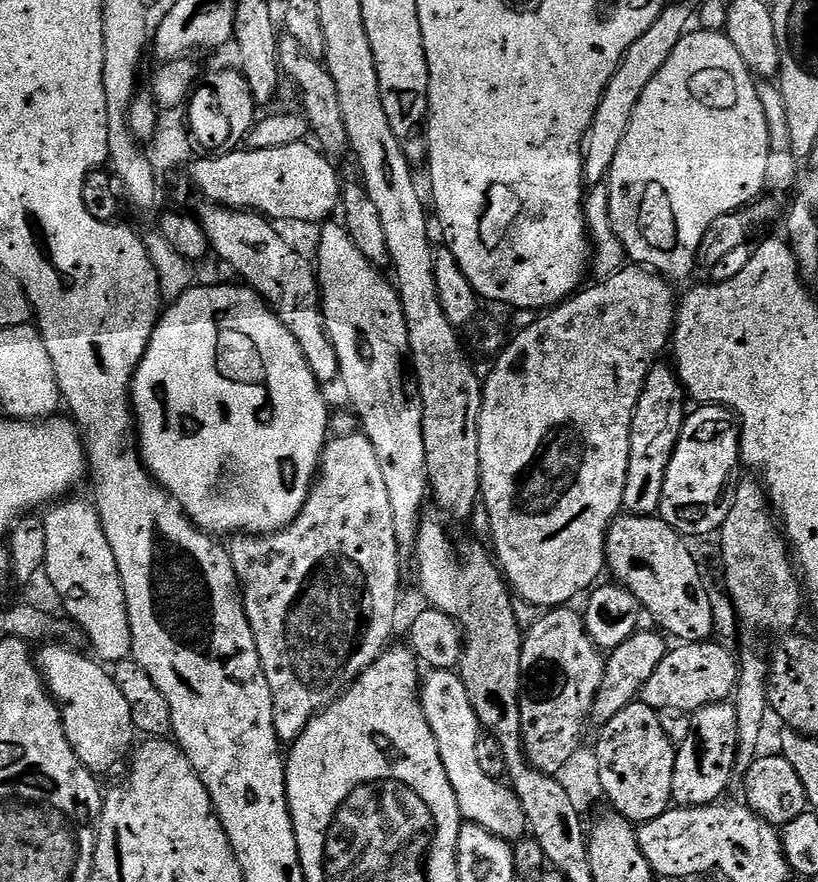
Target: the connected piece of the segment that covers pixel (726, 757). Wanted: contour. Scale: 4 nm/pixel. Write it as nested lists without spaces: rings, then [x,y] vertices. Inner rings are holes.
[[[715,702],[691,713],[692,729],[684,741],[679,741],[676,761],[674,762],[674,782],[672,783],[672,799],[680,806],[711,804],[719,801],[720,796],[728,788],[732,780],[732,772],[736,768],[737,745],[740,743],[738,714],[735,707],[728,702]]]

